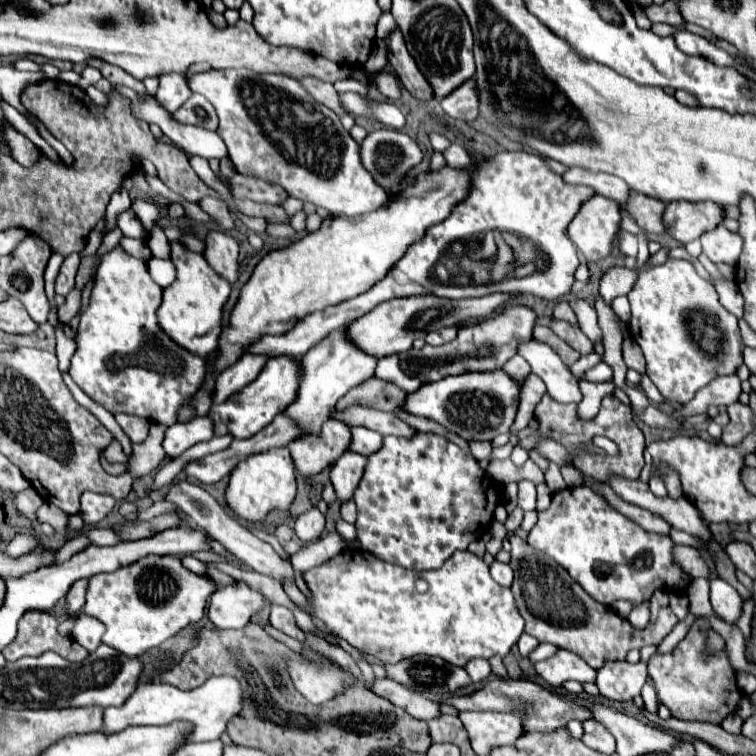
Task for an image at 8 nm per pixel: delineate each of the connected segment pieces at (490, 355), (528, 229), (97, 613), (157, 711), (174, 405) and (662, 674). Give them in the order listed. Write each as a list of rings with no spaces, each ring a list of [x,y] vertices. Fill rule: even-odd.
[[[509,304],[505,306],[501,314],[493,314],[491,318],[479,324],[459,328],[457,338],[449,344],[443,344],[437,348],[425,344],[421,350],[407,350],[407,352],[381,358],[377,364],[375,376],[401,386],[405,392],[415,392],[425,382],[441,380],[449,374],[465,374],[465,372],[475,372],[475,370],[501,368],[509,358],[517,354],[517,346],[531,338],[533,324],[535,324],[535,312],[531,308]]]
[[[501,152],[477,168],[469,196],[459,206],[455,206],[453,214],[445,222],[431,226],[423,242],[417,242],[417,246],[413,246],[413,250],[409,250],[409,254],[405,254],[405,258],[401,258],[401,262],[397,262],[397,266],[393,266],[393,270],[389,270],[389,274],[381,282],[377,282],[371,290],[351,300],[345,300],[337,306],[325,308],[323,312],[313,312],[305,316],[293,326],[293,330],[285,334],[279,334],[279,336],[265,334],[261,340],[255,340],[253,344],[249,344],[245,348],[245,354],[303,356],[317,342],[321,342],[325,334],[341,328],[353,318],[365,316],[379,302],[401,298],[401,296],[437,294],[441,298],[473,298],[473,296],[485,296],[491,292],[511,292],[511,294],[521,292],[521,294],[533,294],[537,298],[543,296],[545,300],[563,300],[571,292],[571,286],[575,282],[575,270],[579,266],[577,250],[567,236],[567,226],[571,218],[579,212],[581,202],[589,200],[589,196],[593,194],[595,190],[589,186],[567,184],[563,176],[555,174],[549,168],[549,164],[537,154]],[[489,230],[507,230],[523,238],[529,238],[533,244],[545,250],[545,254],[549,256],[549,266],[543,272],[535,272],[525,278],[507,278],[499,284],[485,284],[485,286],[441,284],[435,278],[435,264],[439,256],[443,256],[455,240],[471,238],[473,234],[483,234]]]
[[[149,554],[145,558],[139,558],[137,562],[123,566],[111,574],[95,574],[89,578],[89,588],[87,588],[87,604],[83,608],[83,614],[97,618],[99,622],[105,624],[107,632],[103,636],[103,642],[107,646],[113,646],[117,652],[121,652],[127,658],[137,658],[143,652],[157,648],[163,644],[167,638],[175,636],[181,628],[199,622],[205,616],[207,600],[209,596],[221,588],[215,580],[211,580],[205,574],[195,574],[187,570],[181,562],[179,556],[155,556]]]
[[[213,676],[195,690],[179,690],[171,684],[139,684],[135,692],[119,708],[105,708],[105,732],[119,732],[127,726],[161,726],[175,720],[193,722],[195,730],[189,734],[191,742],[219,740],[227,722],[243,708],[243,690],[233,676]]]
[[[115,246],[111,252],[103,254],[101,256],[101,266],[99,266],[99,272],[97,272],[97,280],[93,284],[93,290],[91,290],[91,296],[89,296],[89,306],[85,308],[85,312],[81,314],[81,322],[79,322],[79,330],[77,330],[77,352],[73,354],[71,358],[71,368],[69,368],[69,374],[73,378],[73,382],[91,398],[95,400],[97,404],[101,404],[103,408],[107,408],[111,414],[117,414],[117,412],[123,412],[123,414],[133,414],[133,416],[141,416],[141,418],[147,418],[151,422],[159,422],[159,424],[165,424],[165,426],[171,426],[177,422],[177,414],[179,410],[183,408],[183,404],[187,402],[189,396],[193,396],[201,384],[203,384],[203,378],[205,378],[205,360],[197,354],[191,354],[189,350],[185,350],[183,346],[179,346],[177,342],[173,342],[157,324],[157,308],[161,306],[161,286],[157,286],[149,272],[147,272],[147,262],[145,260],[137,260],[133,256],[129,256],[121,246]],[[117,392],[123,392],[125,394],[125,402],[115,402],[115,394]]]
[[[697,618],[687,636],[669,654],[655,654],[649,660],[649,676],[655,682],[659,700],[671,710],[675,718],[721,724],[739,704],[736,672],[728,660],[727,650],[713,652],[707,646],[707,632],[711,624],[707,618]]]

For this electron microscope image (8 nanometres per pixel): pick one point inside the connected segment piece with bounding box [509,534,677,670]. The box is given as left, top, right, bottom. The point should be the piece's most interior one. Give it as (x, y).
(556, 609)

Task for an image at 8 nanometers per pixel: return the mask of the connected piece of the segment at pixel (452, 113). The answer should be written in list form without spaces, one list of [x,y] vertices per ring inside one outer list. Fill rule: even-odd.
[[[467,80],[441,101],[446,115],[471,124],[479,116],[479,98],[475,90],[475,80]]]

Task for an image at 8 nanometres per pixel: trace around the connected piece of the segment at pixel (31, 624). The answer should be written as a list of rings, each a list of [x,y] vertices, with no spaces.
[[[25,612],[21,616],[21,630],[15,642],[3,650],[3,656],[9,662],[15,662],[23,656],[39,656],[53,650],[69,662],[83,662],[89,652],[85,652],[71,636],[61,636],[57,626],[59,622],[49,612]]]

